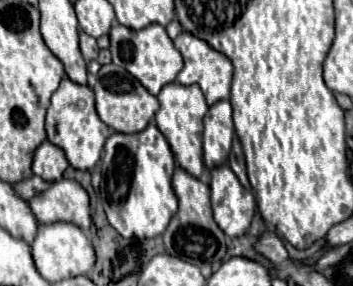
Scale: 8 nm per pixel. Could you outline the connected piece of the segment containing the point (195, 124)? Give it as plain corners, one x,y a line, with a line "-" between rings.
170,83
158,93
160,109
156,111
156,125
162,131
162,135
168,139
176,163
188,171
194,177
202,177
204,171
204,159
202,159
202,119
208,111
208,105
204,101
202,91
198,85
180,85
180,83

